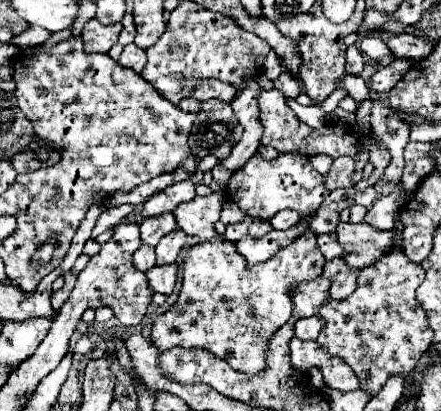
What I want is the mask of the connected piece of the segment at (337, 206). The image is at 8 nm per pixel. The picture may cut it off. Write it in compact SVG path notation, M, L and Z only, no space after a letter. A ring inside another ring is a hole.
M368 187L366 191L352 191L352 189L336 189L332 191L320 205L316 217L310 223L310 229L314 233L326 233L334 231L334 223L338 223L338 215L342 209L348 209L354 203L360 203L364 207L370 207L376 199L376 189Z

